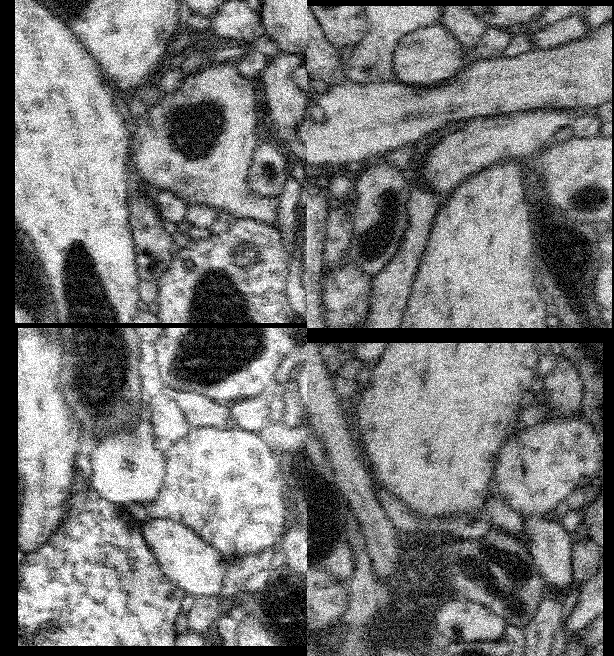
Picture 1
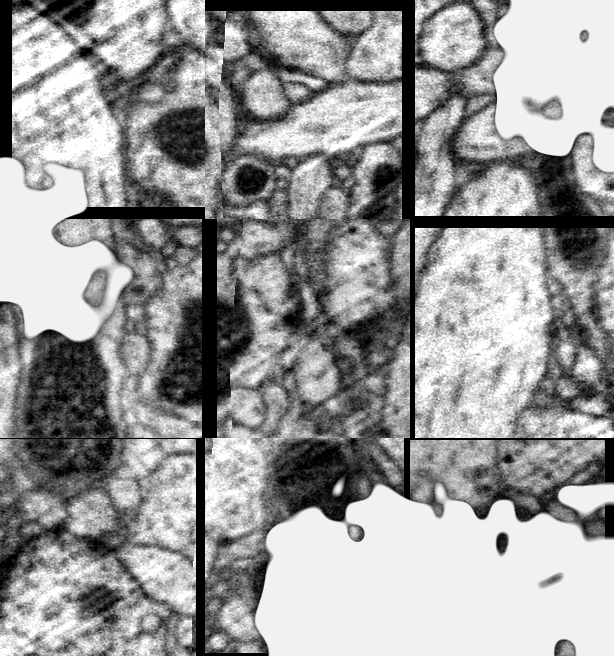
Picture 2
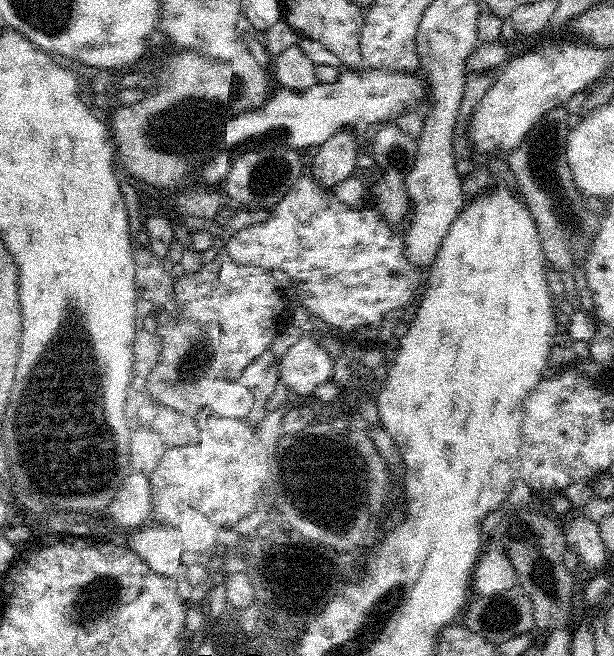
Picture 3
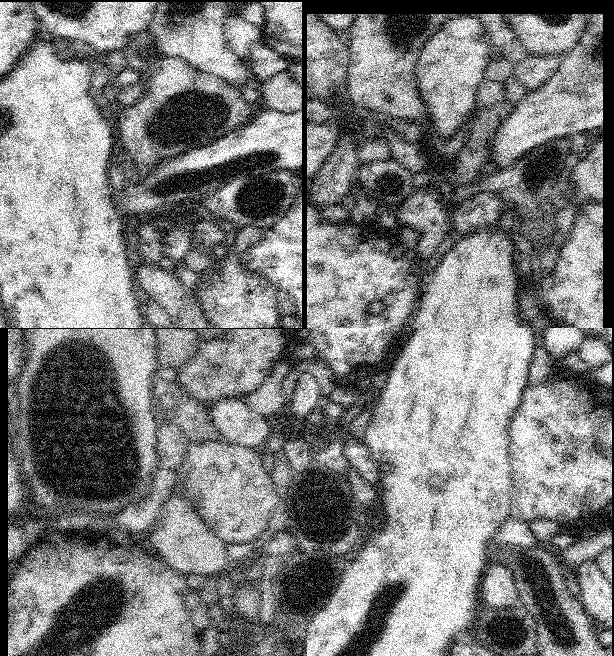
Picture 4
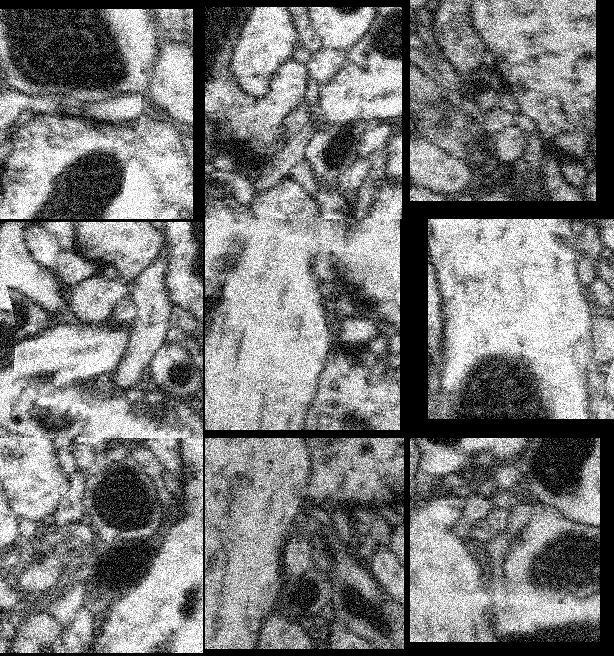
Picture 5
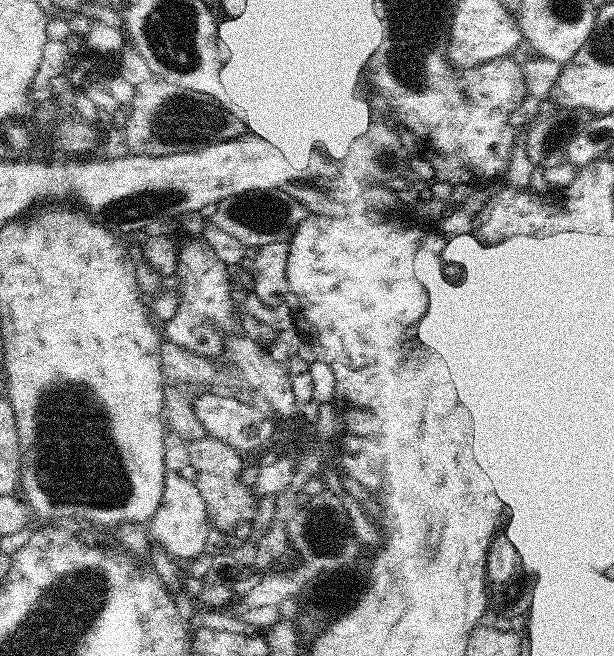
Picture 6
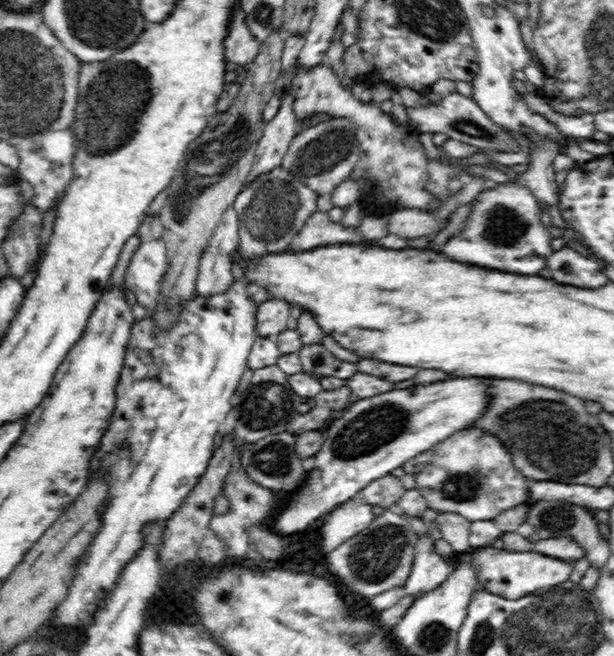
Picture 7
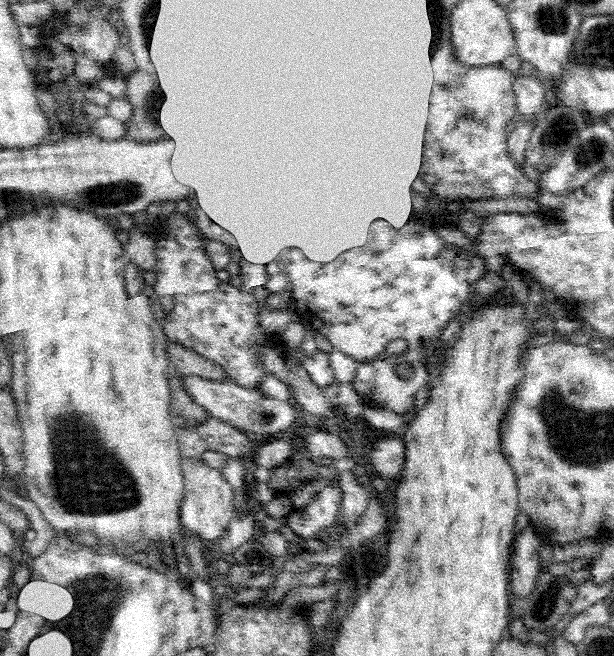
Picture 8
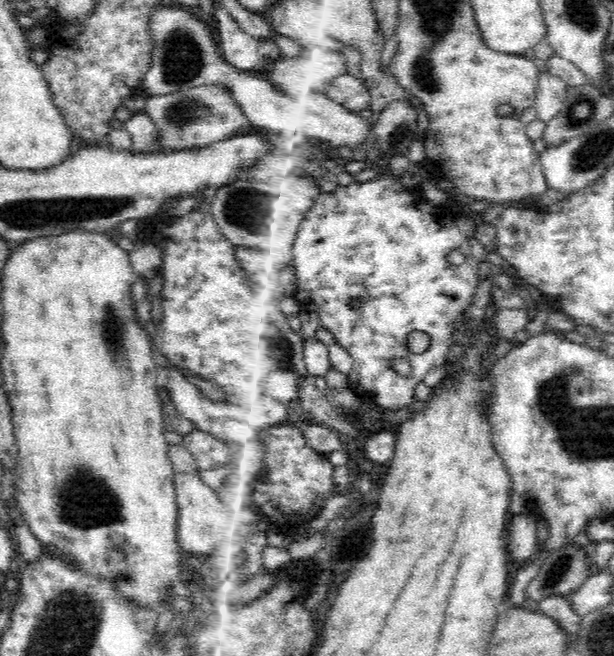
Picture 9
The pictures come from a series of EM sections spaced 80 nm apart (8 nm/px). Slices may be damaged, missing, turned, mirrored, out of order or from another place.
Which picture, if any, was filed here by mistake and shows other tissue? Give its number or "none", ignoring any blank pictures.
7

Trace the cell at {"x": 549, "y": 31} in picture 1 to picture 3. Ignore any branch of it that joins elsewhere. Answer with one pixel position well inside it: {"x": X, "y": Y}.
{"x": 529, "y": 19}

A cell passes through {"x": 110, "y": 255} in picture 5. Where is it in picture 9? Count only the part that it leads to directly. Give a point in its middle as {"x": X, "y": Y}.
{"x": 346, "y": 16}

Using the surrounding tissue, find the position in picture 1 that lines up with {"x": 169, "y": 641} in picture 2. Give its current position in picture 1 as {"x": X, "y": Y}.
{"x": 190, "y": 616}

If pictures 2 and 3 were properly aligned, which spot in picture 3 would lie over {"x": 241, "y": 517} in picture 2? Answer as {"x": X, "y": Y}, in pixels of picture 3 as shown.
{"x": 240, "y": 506}

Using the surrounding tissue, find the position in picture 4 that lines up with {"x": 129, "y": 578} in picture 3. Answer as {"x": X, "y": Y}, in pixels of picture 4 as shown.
{"x": 136, "y": 582}

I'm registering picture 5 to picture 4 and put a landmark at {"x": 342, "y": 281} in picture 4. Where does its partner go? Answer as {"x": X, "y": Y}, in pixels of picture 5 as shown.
{"x": 551, "y": 28}

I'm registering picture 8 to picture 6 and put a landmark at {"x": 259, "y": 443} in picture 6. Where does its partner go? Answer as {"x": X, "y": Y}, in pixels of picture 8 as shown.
{"x": 275, "y": 427}

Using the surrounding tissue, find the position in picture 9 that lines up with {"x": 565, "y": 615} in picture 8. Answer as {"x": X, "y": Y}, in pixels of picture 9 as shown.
{"x": 564, "y": 592}

